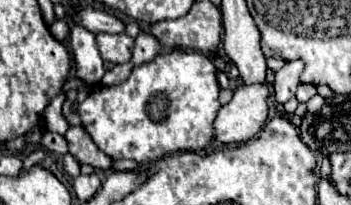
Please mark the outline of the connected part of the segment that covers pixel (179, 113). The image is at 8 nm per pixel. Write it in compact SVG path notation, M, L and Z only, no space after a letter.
M172 49L170 53L162 53L162 55L156 55L152 61L148 63L142 63L142 65L136 65L130 73L130 77L124 81L124 83L118 83L114 87L94 87L88 95L86 101L80 103L78 111L80 111L80 119L82 119L82 125L84 129L88 131L88 135L92 137L92 141L98 145L100 151L104 151L110 159L134 159L138 165L144 165L148 167L150 163L170 155L170 153L180 153L180 151L202 151L206 145L210 145L214 141L214 117L218 115L218 109L220 109L220 103L218 103L218 91L220 91L220 85L218 85L218 79L216 79L216 67L214 63L202 55L200 51L184 51L184 49Z

